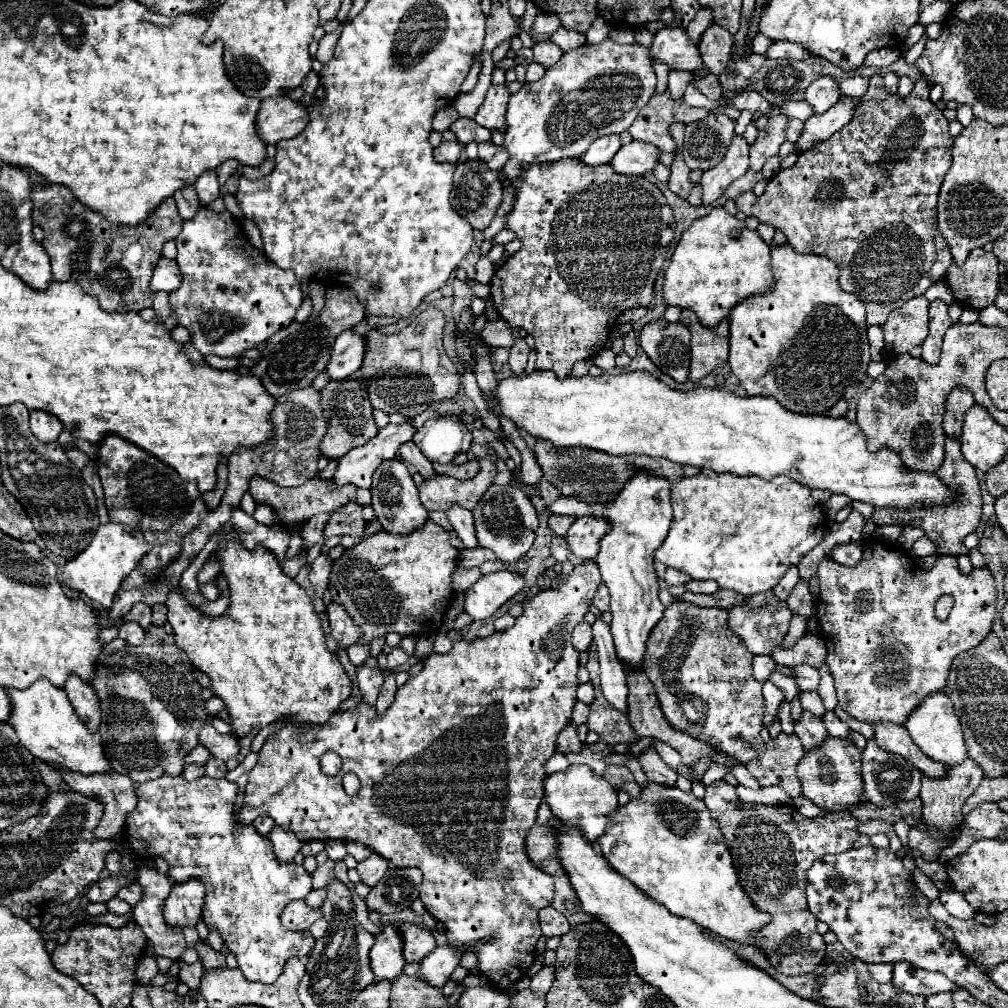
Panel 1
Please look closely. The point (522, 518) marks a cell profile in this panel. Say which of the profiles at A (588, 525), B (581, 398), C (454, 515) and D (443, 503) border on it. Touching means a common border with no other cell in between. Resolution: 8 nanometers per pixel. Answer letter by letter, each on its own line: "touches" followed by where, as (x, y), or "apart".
A: apart
B: apart
C: touches (475, 530)
D: touches (481, 497)

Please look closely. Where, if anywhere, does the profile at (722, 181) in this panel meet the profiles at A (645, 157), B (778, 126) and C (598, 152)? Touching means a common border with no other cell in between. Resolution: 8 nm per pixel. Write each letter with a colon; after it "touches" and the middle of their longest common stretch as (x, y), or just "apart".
A: apart
B: touches (748, 156)
C: apart

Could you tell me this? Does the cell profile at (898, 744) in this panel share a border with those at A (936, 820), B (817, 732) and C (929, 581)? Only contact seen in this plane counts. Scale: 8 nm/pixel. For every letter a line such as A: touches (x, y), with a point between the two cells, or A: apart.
A: touches (937, 778)
B: apart
C: touches (890, 722)

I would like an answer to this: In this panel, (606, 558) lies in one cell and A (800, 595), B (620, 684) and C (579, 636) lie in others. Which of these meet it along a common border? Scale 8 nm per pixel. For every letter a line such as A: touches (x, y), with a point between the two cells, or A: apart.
A: apart
B: touches (614, 648)
C: apart

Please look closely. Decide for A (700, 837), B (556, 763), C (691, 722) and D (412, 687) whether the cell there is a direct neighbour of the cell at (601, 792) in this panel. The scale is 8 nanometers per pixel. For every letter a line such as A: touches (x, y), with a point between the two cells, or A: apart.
A: touches (607, 823)
B: touches (558, 771)
C: apart
D: touches (544, 788)

